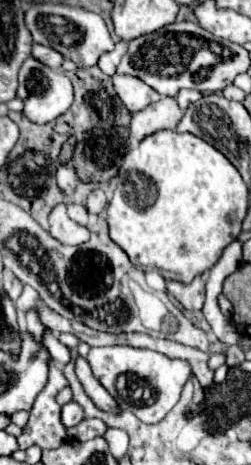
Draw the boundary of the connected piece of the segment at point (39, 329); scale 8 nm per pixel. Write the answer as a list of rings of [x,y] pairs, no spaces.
[[[32,308],[32,310],[26,312],[26,330],[28,330],[28,332],[32,334],[32,338],[42,346],[42,336],[44,336],[44,332],[46,332],[48,328],[40,322],[40,314],[38,314],[36,308]]]

